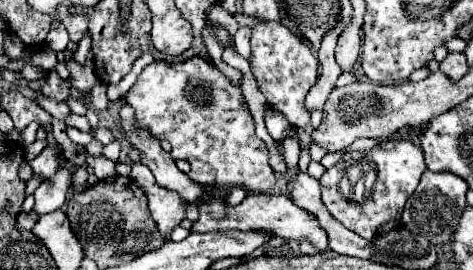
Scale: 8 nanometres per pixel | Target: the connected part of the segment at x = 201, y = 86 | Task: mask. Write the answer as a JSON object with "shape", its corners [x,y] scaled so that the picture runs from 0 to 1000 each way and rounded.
{"shape":[[[406,207],[376,237],[326,222],[292,281],[288,311],[266,348],[266,370],[283,400],[288,474],[309,474],[330,519],[355,519],[364,533],[364,585],[402,600],[402,659],[410,674],[461,689],[465,704],[512,689],[529,711],[571,711],[579,696],[584,637],[567,607],[562,533],[537,496],[537,444],[524,378],[516,370],[512,311],[486,304],[457,237],[427,222],[427,207]]]}

